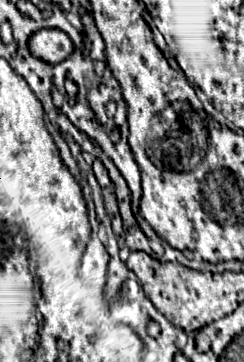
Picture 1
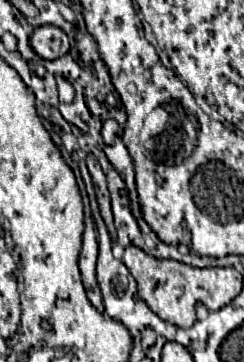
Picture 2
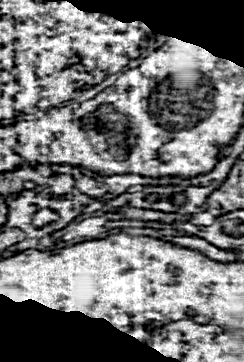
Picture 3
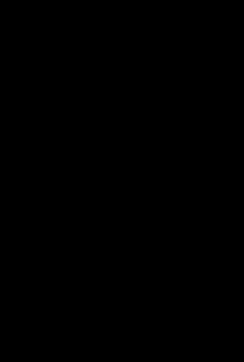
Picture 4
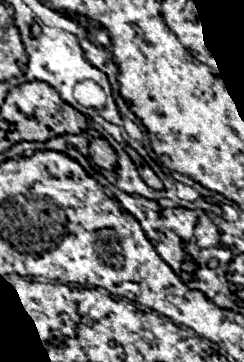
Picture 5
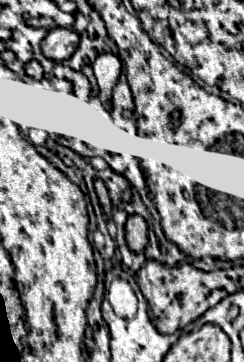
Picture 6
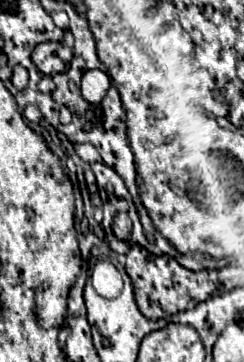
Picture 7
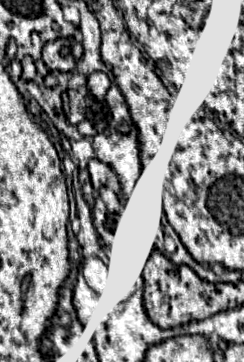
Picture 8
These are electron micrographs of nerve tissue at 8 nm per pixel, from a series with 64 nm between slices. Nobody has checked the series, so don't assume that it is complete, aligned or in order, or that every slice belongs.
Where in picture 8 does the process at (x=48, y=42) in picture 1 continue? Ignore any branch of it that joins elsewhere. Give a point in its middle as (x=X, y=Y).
(x=64, y=54)

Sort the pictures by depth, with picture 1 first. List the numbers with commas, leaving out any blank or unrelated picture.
1, 2, 3, 5, 6, 7, 8

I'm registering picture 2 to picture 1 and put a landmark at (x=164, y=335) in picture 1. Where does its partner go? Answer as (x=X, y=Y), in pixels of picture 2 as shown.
(x=158, y=331)

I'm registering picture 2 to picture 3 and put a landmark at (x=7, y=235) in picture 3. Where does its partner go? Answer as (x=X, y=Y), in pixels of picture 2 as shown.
(x=38, y=66)

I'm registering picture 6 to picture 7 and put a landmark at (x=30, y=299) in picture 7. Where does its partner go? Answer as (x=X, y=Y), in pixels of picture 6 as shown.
(x=48, y=311)

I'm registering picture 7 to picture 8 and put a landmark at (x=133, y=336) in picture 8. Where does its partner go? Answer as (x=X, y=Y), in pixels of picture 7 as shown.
(x=124, y=328)

